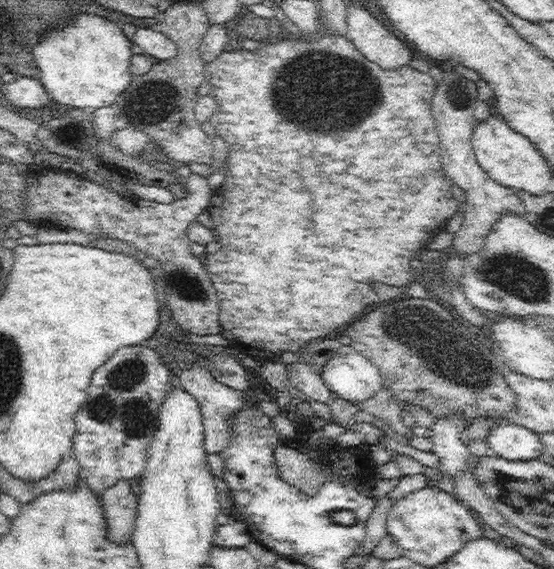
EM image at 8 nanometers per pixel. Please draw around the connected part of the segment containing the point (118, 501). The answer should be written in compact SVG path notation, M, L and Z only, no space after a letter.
M128 480L117 481L113 486L101 492L99 496L107 520L107 539L119 543L119 545L132 542L139 497L133 493L131 486Z

